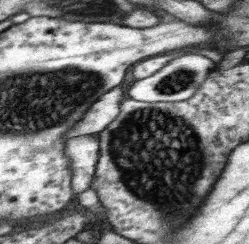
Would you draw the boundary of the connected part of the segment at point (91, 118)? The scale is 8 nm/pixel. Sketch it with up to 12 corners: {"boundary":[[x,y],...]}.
{"boundary":[[129,89],[98,99],[64,139],[104,131],[121,113]]}

